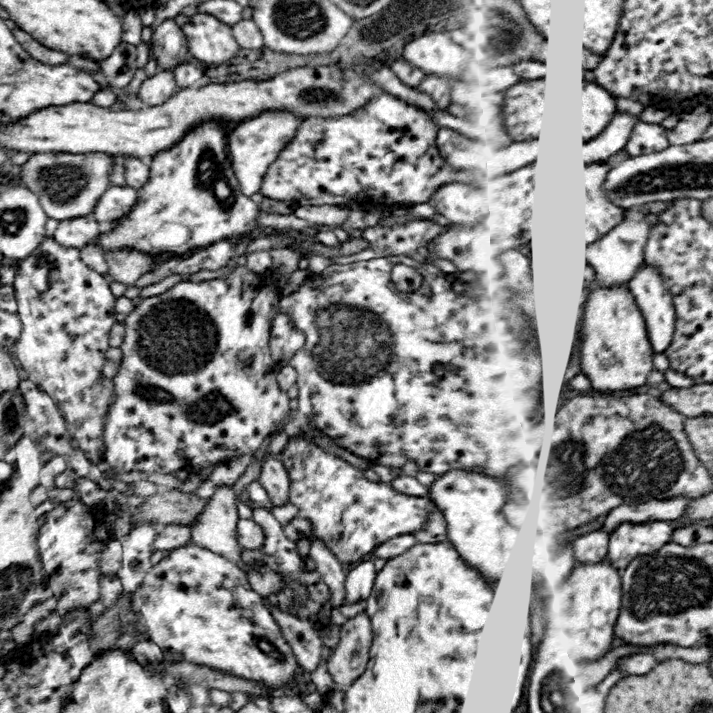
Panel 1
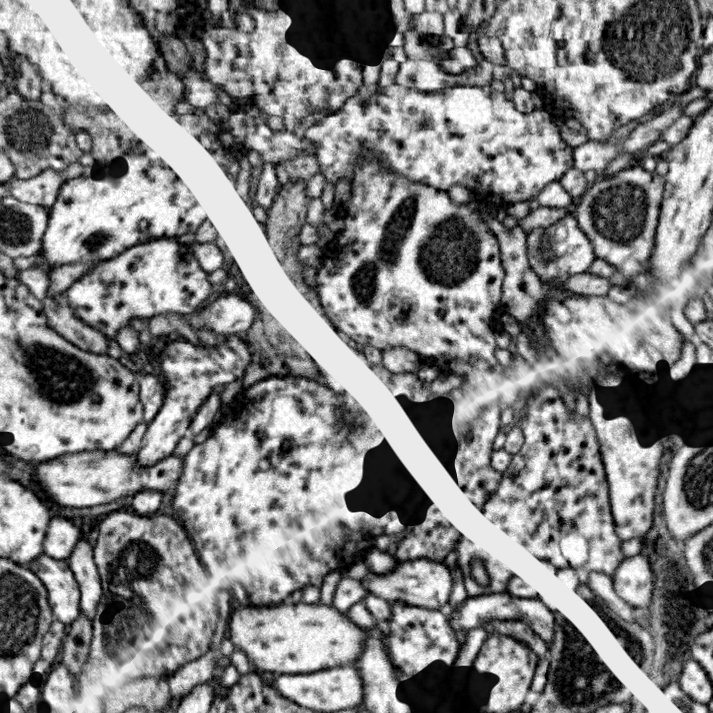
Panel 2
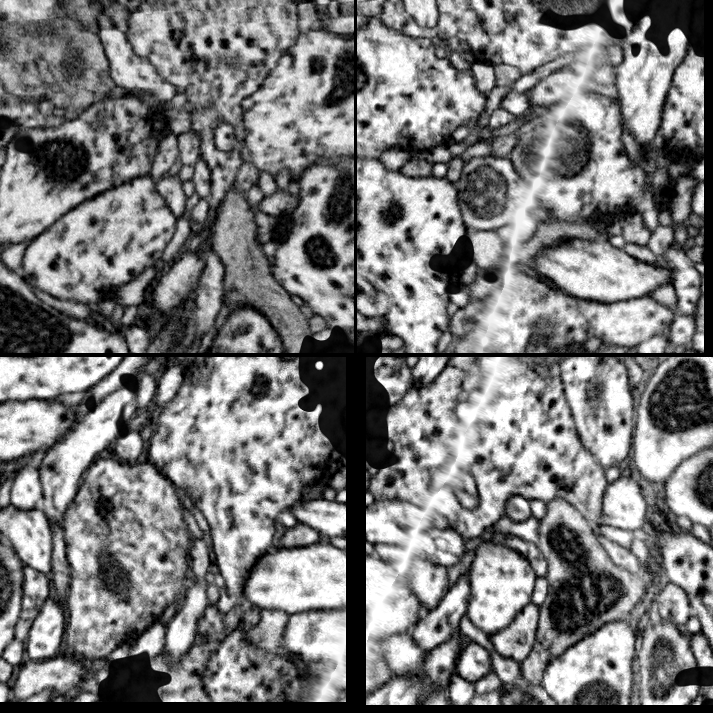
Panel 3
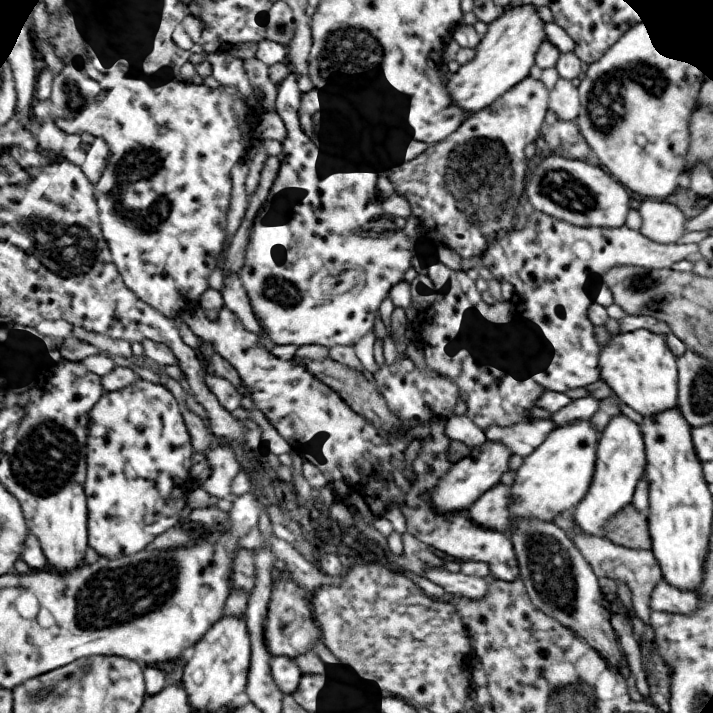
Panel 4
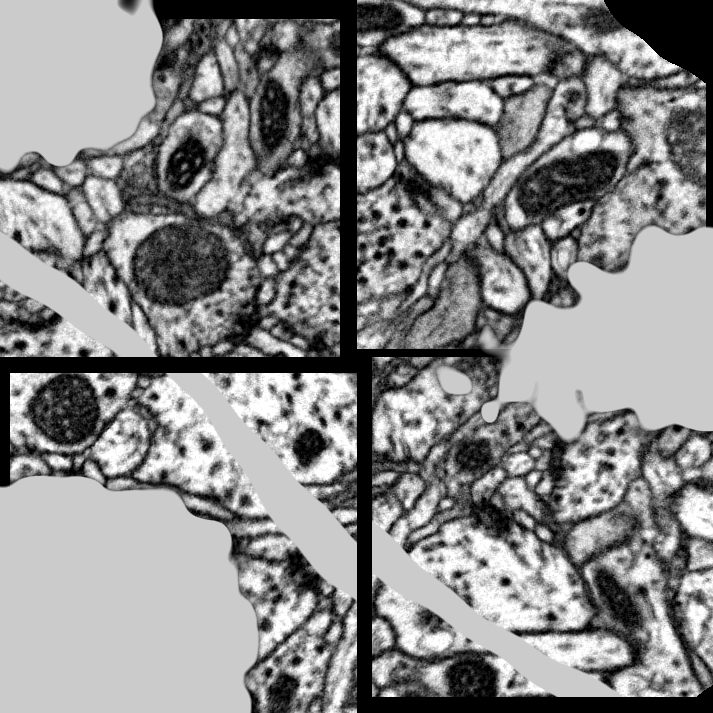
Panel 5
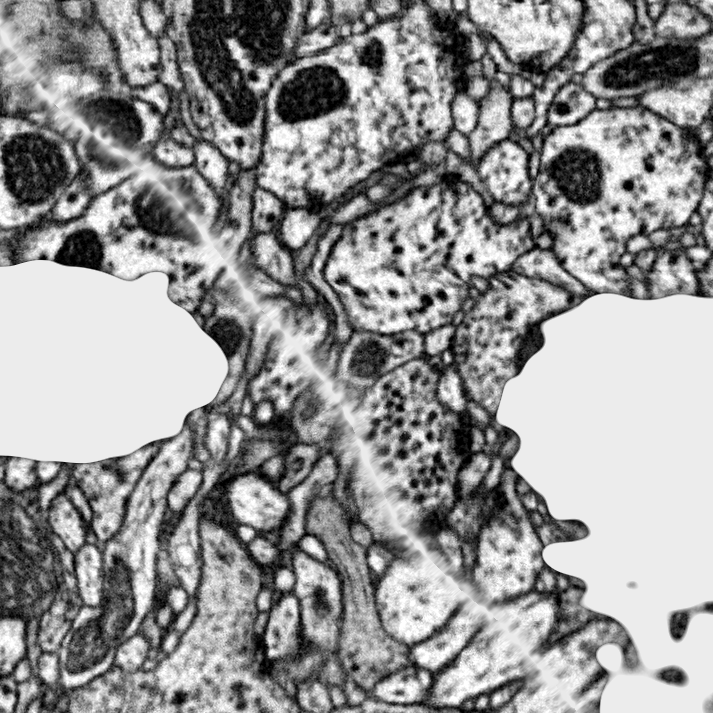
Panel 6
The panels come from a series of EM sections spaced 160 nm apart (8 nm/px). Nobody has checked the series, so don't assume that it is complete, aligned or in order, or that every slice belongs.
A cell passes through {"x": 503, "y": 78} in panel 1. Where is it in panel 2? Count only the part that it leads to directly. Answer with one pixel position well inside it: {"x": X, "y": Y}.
{"x": 476, "y": 611}

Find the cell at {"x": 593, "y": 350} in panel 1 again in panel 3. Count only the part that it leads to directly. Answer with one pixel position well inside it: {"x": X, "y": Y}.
{"x": 317, "y": 576}

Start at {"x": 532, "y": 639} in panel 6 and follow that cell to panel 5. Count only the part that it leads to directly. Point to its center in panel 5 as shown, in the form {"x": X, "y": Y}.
{"x": 428, "y": 55}

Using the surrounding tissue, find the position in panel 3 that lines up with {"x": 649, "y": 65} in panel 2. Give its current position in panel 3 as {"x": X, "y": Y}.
{"x": 578, "y": 2}

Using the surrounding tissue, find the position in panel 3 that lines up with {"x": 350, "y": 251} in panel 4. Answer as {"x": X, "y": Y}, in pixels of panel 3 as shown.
{"x": 394, "y": 284}

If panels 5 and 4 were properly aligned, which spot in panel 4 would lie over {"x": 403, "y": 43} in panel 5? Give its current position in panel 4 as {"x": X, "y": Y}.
{"x": 681, "y": 399}

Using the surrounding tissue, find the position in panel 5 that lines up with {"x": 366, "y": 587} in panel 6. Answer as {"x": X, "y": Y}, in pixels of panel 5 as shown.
{"x": 486, "y": 184}

